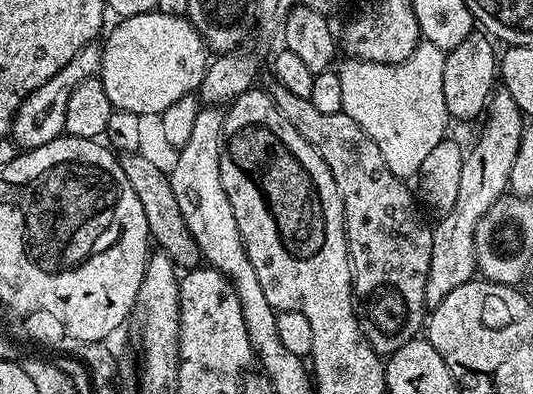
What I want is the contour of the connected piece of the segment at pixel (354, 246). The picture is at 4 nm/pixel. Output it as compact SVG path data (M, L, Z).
M276 83L270 89L277 110L325 158L325 166L329 166L329 174L333 174L333 182L337 182L337 194L341 194L343 213L345 214L345 234L347 249L351 259L351 278L355 286L355 313L359 316L359 325L363 328L365 338L380 354L390 354L401 350L409 341L416 339L424 331L428 319L428 306L425 302L425 286L429 278L429 258L433 258L432 225L423 221L420 205L414 191L406 188L404 177L393 174L389 166L385 166L385 158L381 158L381 150L377 150L377 142L365 134L365 130L349 114L343 111L337 114L321 114L317 106L313 106L311 98L301 98L285 90L285 86Z

